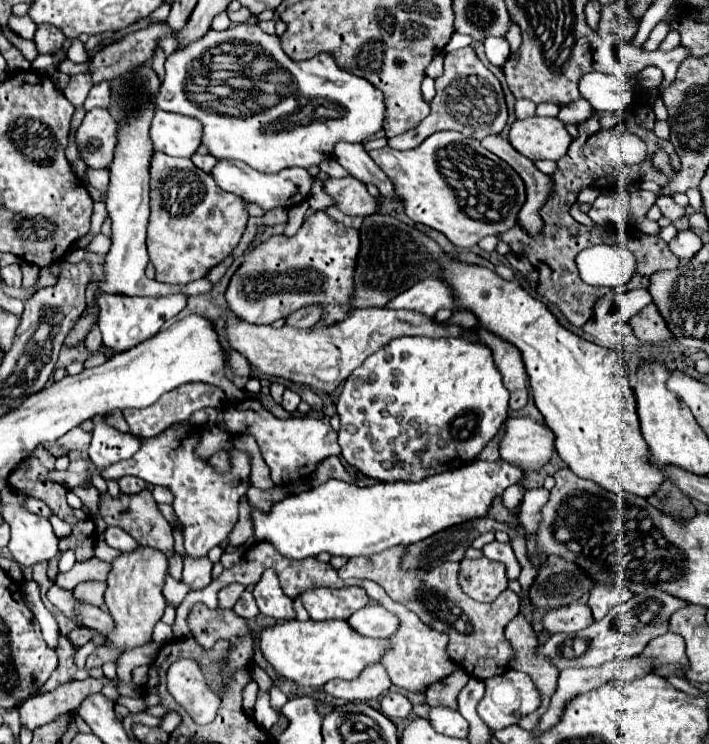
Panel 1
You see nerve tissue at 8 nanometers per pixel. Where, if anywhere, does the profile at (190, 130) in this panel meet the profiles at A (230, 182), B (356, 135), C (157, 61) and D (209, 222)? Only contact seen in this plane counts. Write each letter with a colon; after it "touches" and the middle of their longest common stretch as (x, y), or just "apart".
A: apart
B: touches (185, 115)
C: apart
D: touches (171, 155)

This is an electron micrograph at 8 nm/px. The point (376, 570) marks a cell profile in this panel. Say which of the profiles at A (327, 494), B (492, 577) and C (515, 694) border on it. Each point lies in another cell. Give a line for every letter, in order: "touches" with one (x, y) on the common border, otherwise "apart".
A: touches (377, 553)
B: touches (473, 597)
C: touches (497, 675)

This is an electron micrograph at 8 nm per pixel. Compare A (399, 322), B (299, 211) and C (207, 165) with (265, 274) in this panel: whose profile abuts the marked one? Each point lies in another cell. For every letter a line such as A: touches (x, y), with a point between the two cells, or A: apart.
A: touches (248, 321)
B: touches (296, 232)
C: apart

